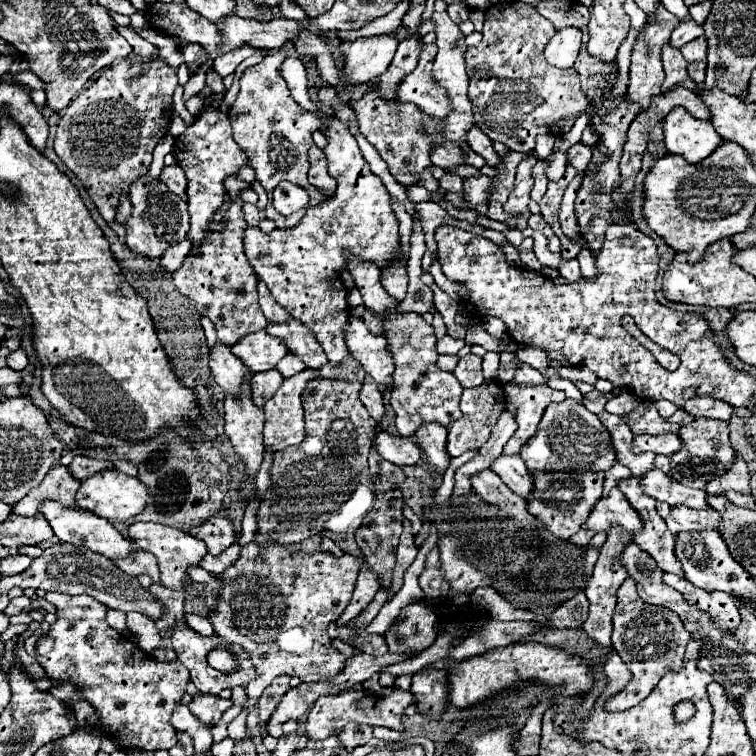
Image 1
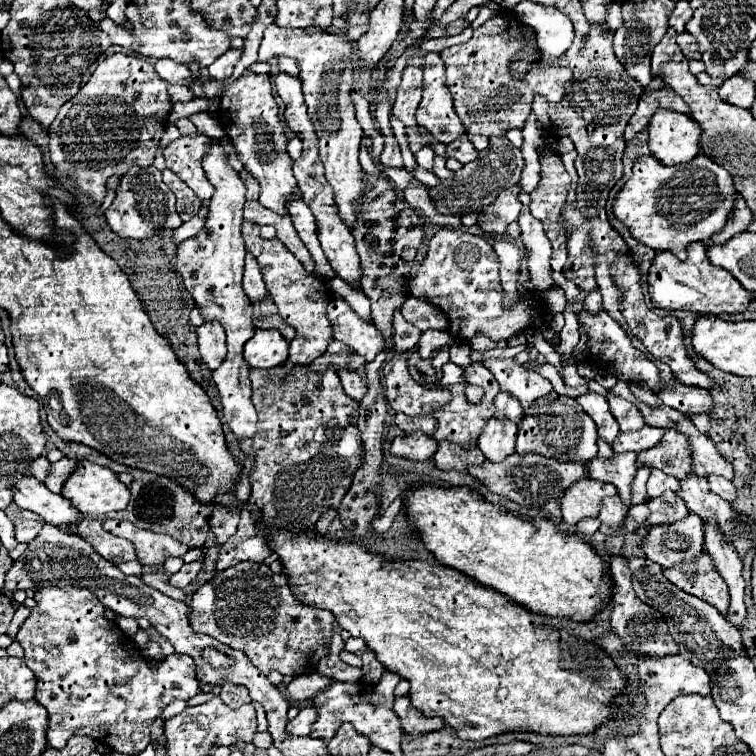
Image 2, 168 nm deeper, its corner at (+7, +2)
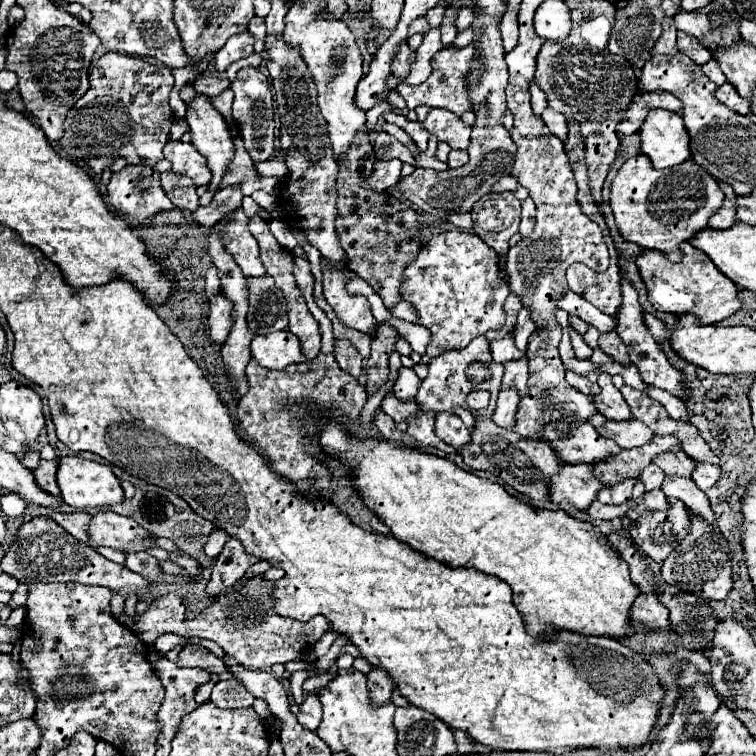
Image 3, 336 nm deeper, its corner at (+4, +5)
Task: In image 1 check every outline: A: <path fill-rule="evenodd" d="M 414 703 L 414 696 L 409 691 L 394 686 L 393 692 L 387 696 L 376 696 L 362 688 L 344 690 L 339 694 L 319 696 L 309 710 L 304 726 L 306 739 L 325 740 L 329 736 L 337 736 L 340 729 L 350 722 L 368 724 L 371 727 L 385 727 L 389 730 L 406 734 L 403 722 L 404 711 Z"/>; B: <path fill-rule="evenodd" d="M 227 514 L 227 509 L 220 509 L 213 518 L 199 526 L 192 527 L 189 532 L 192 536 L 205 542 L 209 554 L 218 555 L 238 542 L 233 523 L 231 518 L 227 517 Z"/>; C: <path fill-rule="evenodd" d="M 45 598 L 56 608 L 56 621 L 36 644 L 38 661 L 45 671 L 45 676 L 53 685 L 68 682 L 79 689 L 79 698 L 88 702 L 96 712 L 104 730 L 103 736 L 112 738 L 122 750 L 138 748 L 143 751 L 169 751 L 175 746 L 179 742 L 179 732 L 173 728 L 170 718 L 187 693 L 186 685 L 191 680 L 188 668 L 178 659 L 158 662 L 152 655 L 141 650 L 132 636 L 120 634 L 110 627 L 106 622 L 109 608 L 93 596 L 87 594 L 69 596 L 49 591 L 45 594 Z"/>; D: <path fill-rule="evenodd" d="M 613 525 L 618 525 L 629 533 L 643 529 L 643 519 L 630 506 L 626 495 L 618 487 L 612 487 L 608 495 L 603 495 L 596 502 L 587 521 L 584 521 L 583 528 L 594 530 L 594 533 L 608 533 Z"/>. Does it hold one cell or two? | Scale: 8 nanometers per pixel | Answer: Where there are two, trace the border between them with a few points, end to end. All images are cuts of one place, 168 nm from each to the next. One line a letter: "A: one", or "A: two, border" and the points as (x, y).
A: one
B: one
C: one
D: one

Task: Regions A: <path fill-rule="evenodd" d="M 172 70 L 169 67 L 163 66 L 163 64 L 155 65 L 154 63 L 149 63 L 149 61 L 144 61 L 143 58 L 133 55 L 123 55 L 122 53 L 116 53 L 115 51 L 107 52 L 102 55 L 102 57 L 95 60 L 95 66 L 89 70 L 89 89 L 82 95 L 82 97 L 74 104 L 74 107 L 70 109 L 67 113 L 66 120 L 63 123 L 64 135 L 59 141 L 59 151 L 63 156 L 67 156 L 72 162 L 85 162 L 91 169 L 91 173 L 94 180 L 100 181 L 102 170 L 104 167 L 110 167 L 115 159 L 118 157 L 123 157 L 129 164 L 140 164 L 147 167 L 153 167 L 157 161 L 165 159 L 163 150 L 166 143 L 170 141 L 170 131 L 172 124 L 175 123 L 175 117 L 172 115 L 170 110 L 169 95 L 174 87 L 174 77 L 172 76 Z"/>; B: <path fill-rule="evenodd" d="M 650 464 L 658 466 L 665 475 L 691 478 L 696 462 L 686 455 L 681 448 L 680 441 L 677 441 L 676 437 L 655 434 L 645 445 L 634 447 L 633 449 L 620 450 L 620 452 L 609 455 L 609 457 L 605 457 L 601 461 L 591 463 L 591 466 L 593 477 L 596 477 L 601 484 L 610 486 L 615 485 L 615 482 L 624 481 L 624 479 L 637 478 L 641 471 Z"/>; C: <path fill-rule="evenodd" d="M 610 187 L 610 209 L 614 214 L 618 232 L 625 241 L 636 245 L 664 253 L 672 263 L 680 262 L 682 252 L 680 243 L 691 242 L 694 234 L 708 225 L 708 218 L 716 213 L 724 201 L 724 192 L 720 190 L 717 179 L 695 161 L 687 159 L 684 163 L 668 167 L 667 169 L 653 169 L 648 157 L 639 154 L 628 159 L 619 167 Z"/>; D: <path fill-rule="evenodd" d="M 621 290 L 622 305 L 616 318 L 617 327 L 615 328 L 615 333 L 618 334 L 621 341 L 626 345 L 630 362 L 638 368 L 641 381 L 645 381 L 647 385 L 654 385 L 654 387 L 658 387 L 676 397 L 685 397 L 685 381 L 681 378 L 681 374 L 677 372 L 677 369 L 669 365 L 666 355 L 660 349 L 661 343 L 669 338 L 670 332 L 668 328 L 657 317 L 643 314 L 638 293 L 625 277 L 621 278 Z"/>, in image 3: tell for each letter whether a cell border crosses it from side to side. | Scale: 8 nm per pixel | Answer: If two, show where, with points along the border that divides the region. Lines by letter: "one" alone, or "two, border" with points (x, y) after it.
A: one
B: two, border (681, 448), (657, 454), (651, 460), (652, 463)
C: one
D: two, border (644, 314), (644, 323), (647, 330), (660, 344)

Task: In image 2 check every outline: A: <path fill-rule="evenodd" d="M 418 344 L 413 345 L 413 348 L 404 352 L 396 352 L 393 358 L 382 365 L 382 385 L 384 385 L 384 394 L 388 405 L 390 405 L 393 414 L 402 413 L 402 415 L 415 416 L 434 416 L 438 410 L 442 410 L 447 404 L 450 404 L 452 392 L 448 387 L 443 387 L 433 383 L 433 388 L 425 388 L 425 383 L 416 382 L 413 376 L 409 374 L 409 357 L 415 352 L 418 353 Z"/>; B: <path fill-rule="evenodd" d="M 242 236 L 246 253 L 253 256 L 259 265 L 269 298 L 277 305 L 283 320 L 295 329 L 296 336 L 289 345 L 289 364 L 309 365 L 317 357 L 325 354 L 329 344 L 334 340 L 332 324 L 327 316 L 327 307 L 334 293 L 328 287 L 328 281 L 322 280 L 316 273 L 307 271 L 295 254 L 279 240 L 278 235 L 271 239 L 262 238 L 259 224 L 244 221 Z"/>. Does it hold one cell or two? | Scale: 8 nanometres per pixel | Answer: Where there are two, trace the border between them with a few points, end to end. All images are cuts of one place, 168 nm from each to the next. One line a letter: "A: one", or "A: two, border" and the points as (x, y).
A: one
B: one

